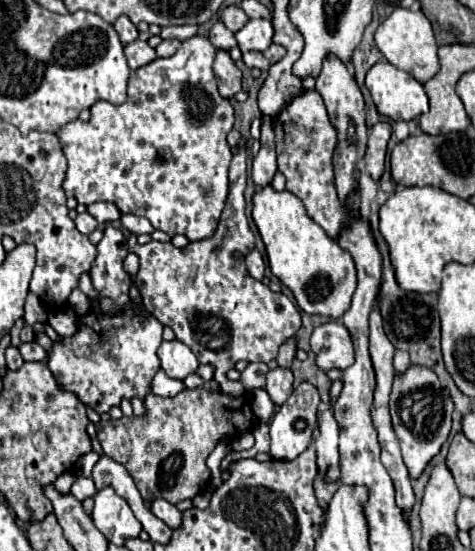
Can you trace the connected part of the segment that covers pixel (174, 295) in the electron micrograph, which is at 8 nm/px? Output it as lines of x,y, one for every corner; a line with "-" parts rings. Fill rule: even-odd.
245,146
237,148
237,154
233,154
231,168
229,168
229,198
227,206
223,210
223,218
219,222
219,228
213,238
189,242
185,248
175,248
171,242
149,242
141,246
135,236
129,236
129,252
135,252
139,256
139,272
135,274
135,286
141,292
143,306
149,314
159,318
163,326
173,328
177,340
185,342
193,354
197,356
200,364
211,364
215,366
215,380
221,384
225,392
245,394
243,386
237,382
227,380
227,370
231,370
236,362
244,360
247,362
269,362
277,356
279,346
289,338
295,336
301,326
301,314
295,308
295,304
283,294
271,292
263,282
251,278
245,268
245,256
255,248
253,234
247,224
245,216

